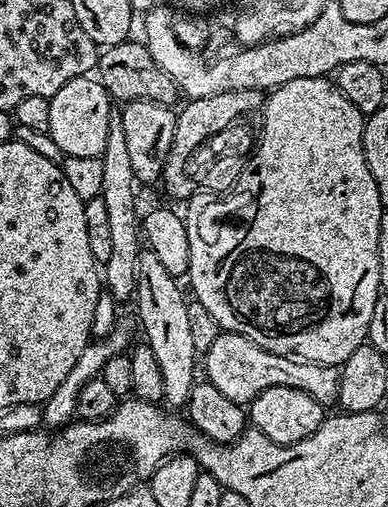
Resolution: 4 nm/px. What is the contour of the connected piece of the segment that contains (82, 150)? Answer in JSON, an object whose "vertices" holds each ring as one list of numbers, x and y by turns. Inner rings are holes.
{"vertices":[[98,77,74,78,51,98,47,133,53,136,53,144,57,144,60,155,97,158,105,152,112,113,113,100,99,83]]}

